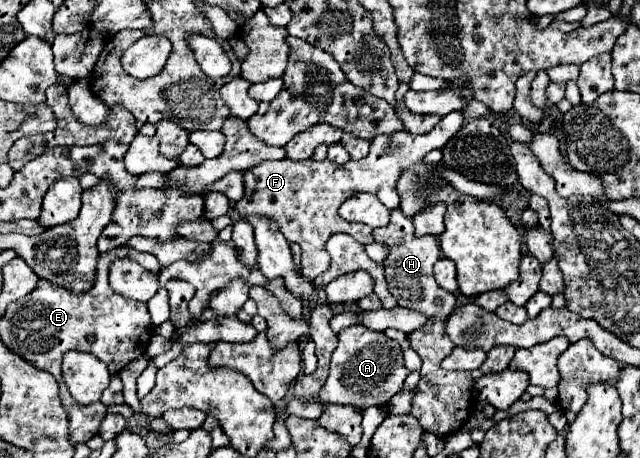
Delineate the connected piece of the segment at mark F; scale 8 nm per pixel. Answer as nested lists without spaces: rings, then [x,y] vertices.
[[[450,112],[442,118],[432,132],[428,134],[410,134],[396,132],[392,136],[378,136],[370,144],[370,154],[362,160],[350,160],[342,166],[330,160],[302,160],[294,162],[290,158],[284,160],[266,160],[244,172],[244,198],[236,202],[236,210],[242,218],[250,214],[268,216],[278,222],[280,232],[288,242],[296,242],[302,248],[302,274],[304,278],[314,280],[322,272],[330,268],[330,254],[326,252],[326,242],[332,234],[350,234],[360,244],[370,244],[372,228],[356,222],[344,222],[338,214],[338,208],[344,200],[358,192],[376,194],[378,200],[394,210],[400,206],[400,196],[396,192],[398,176],[408,170],[408,166],[416,160],[422,160],[430,150],[444,148],[444,144],[464,126],[462,112]]]

